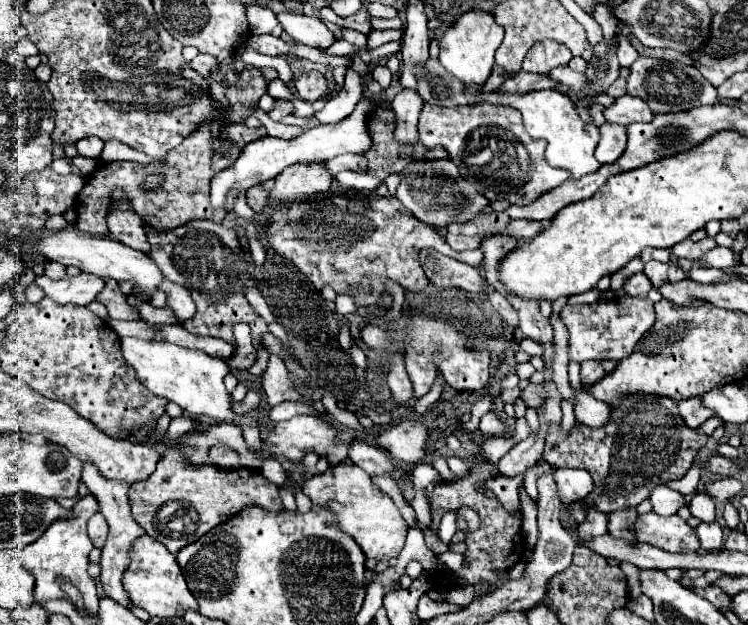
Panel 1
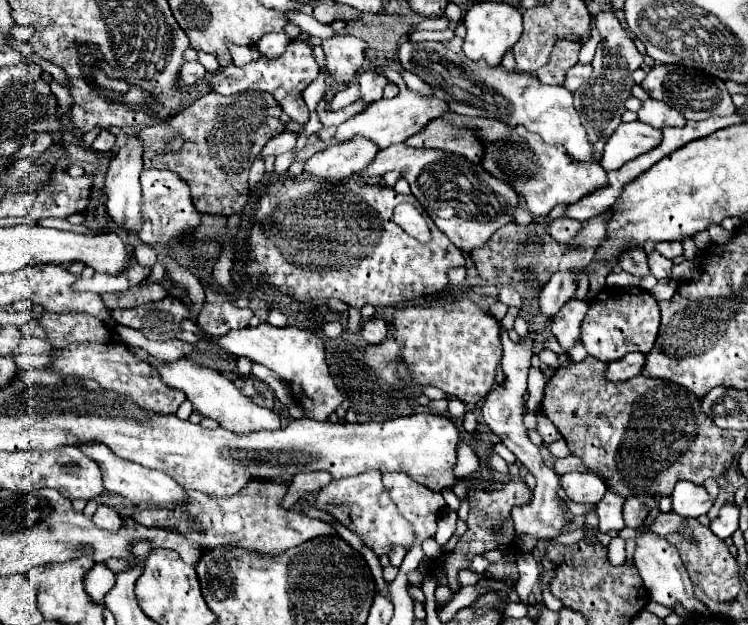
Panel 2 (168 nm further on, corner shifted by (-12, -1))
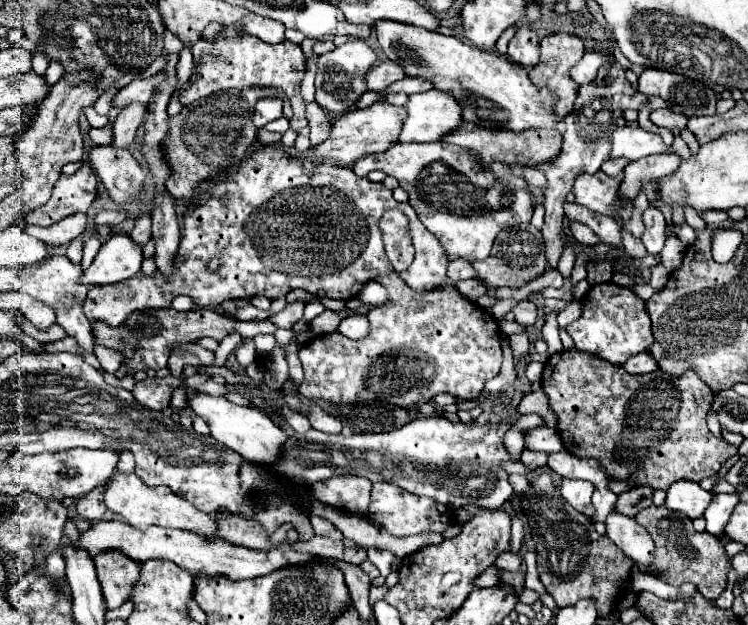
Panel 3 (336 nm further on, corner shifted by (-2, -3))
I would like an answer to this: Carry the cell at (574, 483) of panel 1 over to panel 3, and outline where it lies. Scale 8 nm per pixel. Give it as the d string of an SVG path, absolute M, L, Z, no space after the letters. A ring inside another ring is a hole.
M564 478L560 482L560 494L562 498L574 506L578 512L590 516L594 512L592 508L592 492L594 492L594 484L592 482L586 482L586 480L570 480L570 478Z

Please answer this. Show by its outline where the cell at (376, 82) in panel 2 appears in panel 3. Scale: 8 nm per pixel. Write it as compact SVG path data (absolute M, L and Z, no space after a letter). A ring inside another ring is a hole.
M384 62L384 64L376 64L372 66L366 74L364 74L364 82L366 82L366 88L368 90L374 90L374 92L380 92L384 90L386 86L390 86L392 82L404 78L402 74L402 68L394 62Z

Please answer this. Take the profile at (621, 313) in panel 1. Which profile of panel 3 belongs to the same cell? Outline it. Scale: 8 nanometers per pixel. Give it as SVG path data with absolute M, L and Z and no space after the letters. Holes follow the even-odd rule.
M596 284L582 300L582 316L566 326L578 350L608 360L610 364L622 364L630 356L646 352L652 344L650 318L642 298L632 288L620 288L616 284Z

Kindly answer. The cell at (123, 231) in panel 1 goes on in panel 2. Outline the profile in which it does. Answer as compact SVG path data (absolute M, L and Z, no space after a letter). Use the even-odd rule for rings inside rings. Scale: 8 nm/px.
M128 134L126 144L122 144L110 160L110 166L106 172L106 184L104 184L106 208L108 208L112 222L126 230L132 230L132 232L138 232L142 226L142 216L140 216L142 190L140 190L140 182L138 182L138 176L142 172L142 152L144 152L142 140L136 134Z

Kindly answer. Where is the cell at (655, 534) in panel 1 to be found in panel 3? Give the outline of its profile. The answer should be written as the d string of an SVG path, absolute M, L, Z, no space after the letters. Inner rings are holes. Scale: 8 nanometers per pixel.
M648 506L646 510L640 510L636 514L636 520L650 532L656 544L656 558L654 558L652 572L662 582L668 582L674 586L692 582L696 584L698 592L708 600L716 600L722 594L722 590L726 588L726 574L728 574L730 558L726 556L718 538L706 532L696 532L692 528L690 518L682 514L674 514L666 510L666 506Z

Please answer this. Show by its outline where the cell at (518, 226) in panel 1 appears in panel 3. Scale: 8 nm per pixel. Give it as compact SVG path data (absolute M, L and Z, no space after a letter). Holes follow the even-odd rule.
M570 222L570 232L572 232L574 238L578 238L578 242L582 242L584 246L594 246L594 244L598 244L598 236L596 236L586 224Z

